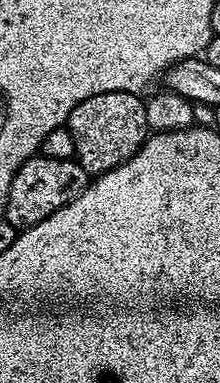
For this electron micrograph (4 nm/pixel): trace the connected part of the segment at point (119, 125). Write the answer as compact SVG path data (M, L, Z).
M133 91L97 93L93 97L85 97L85 101L69 113L65 126L73 137L74 160L81 165L81 169L85 169L88 177L104 175L109 173L109 169L129 161L129 157L133 157L147 140L148 104L139 99L142 98Z

